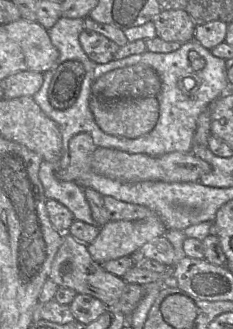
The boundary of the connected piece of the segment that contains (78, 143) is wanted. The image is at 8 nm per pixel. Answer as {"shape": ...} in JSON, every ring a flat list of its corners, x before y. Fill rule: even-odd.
{"shape":[[79,133,69,141,70,165,67,169,56,166,55,175,61,181,75,181,91,170,91,159,97,146,88,133]]}

